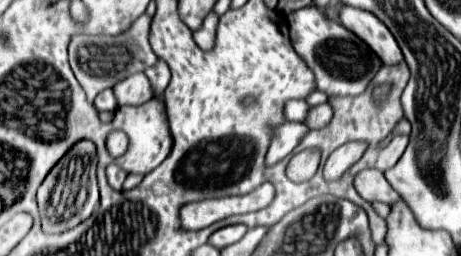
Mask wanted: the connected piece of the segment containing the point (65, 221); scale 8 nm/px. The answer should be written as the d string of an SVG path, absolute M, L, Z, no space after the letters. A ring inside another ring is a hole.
M80 141L54 165L38 189L38 209L42 217L42 229L46 233L66 231L82 223L82 211L94 211L98 207L98 183L96 183L96 153L90 141Z

